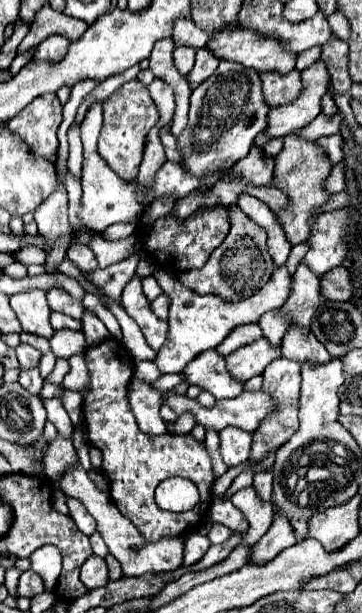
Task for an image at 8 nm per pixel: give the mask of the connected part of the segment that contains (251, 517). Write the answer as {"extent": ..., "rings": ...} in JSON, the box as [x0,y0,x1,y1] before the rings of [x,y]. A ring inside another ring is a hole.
{"extent":[229,487,273,545],"rings":[[[247,487],[243,491],[237,491],[229,501],[243,511],[243,515],[249,521],[249,531],[247,531],[247,545],[255,545],[255,541],[271,527],[273,523],[273,505],[271,503],[261,503],[253,491],[253,487]]]}

